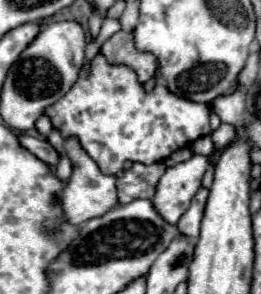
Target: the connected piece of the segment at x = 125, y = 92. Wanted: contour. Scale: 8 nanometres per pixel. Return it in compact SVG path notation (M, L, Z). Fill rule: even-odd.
M101 53L81 69L73 89L45 111L63 137L77 135L81 139L85 151L93 155L99 169L107 175L117 175L127 159L157 163L179 149L191 147L195 139L211 133L209 113L211 107L207 103L177 99L161 83L147 93L129 67L109 67Z

